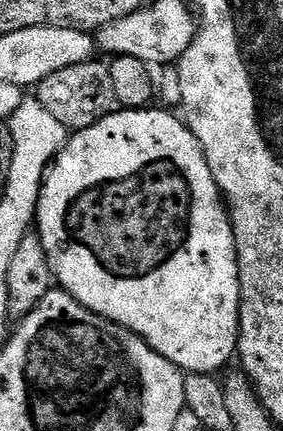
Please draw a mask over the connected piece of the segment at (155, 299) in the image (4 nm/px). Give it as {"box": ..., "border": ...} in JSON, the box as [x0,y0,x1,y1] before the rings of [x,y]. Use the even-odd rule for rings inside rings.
{"box":[35,109,241,375],"border":[[[118,109],[91,124],[91,128],[76,131],[66,141],[60,154],[53,159],[52,166],[46,170],[45,181],[41,183],[35,232],[43,240],[43,250],[47,252],[47,260],[53,269],[56,285],[67,291],[75,300],[79,300],[83,308],[127,328],[132,334],[139,335],[150,348],[159,352],[159,356],[175,364],[178,370],[191,374],[216,375],[226,369],[224,366],[229,361],[234,361],[237,352],[241,293],[233,226],[229,223],[228,209],[222,199],[221,190],[215,184],[215,176],[211,176],[211,168],[207,164],[205,150],[199,140],[178,115],[176,118],[165,110],[153,109]]]}

